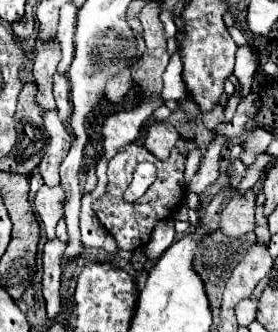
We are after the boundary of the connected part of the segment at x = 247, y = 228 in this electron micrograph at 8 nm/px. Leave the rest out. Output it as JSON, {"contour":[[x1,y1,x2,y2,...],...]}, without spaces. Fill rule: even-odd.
{"contour":[[249,189,243,195,235,193,221,211,219,229,229,237,241,237,255,229,255,193]]}

